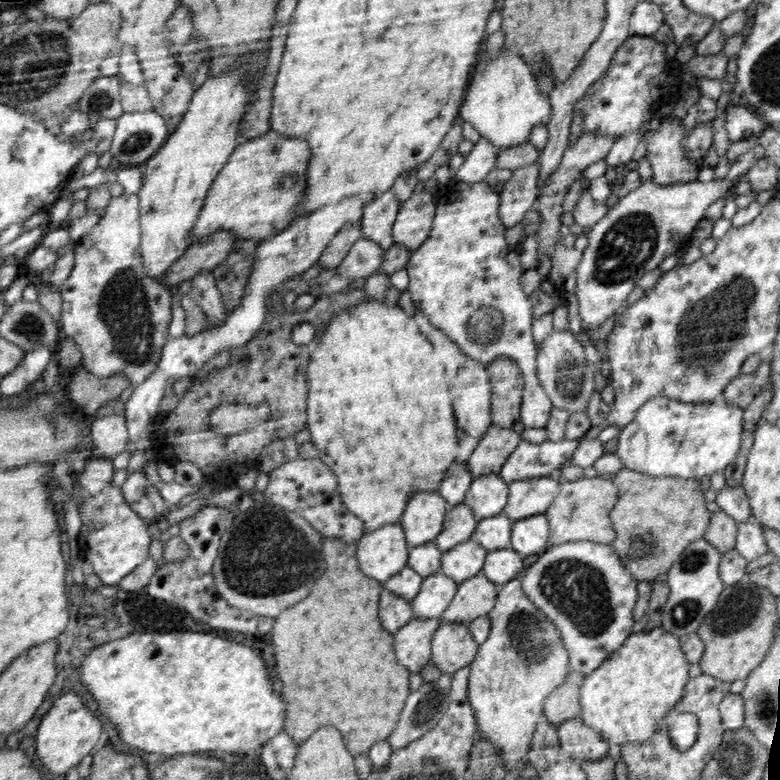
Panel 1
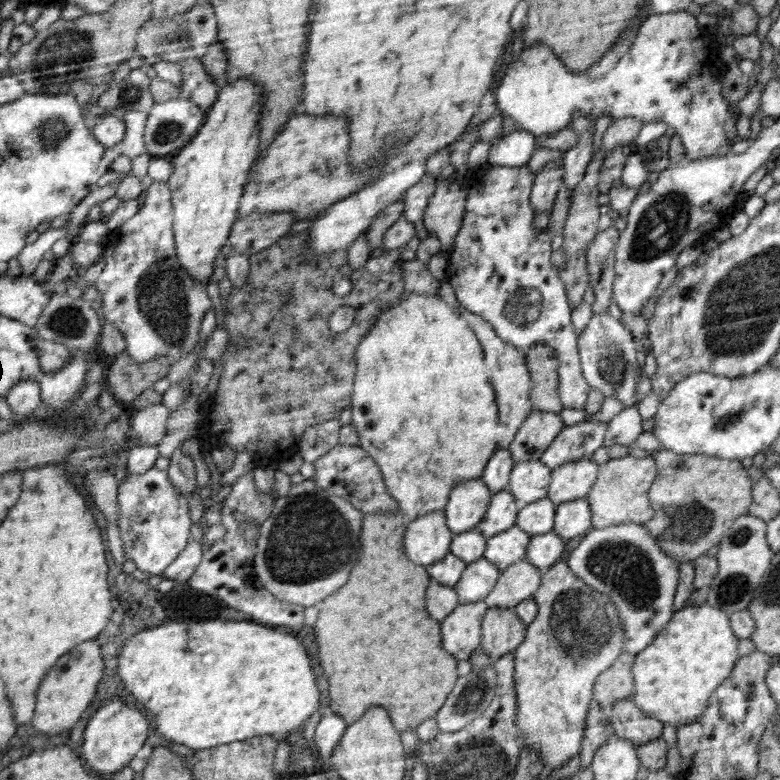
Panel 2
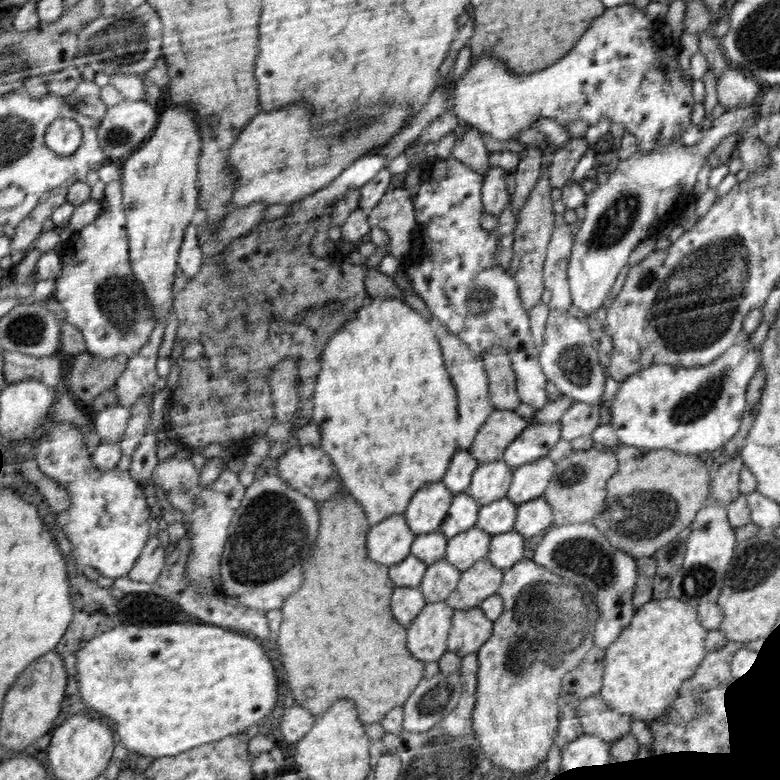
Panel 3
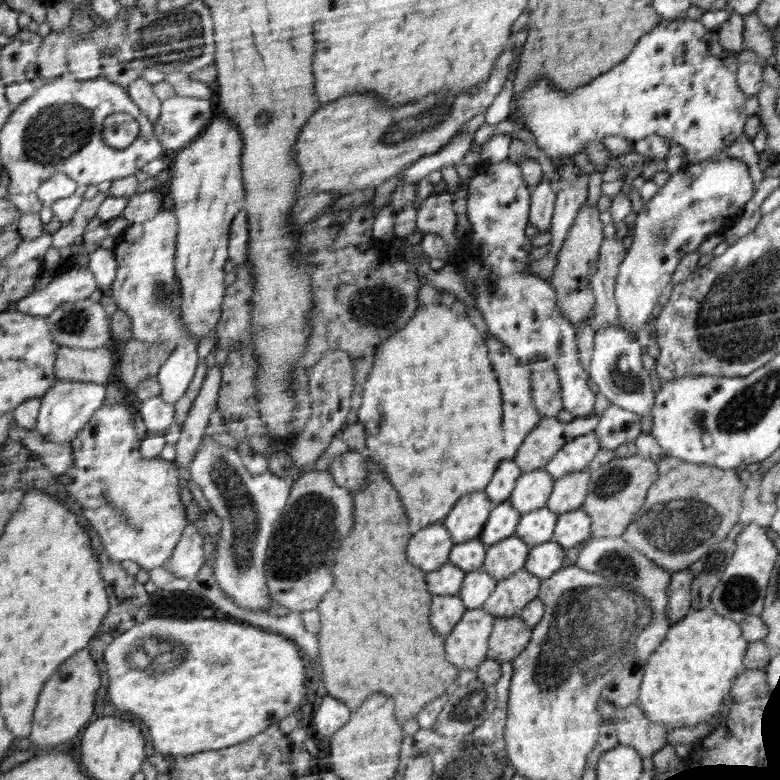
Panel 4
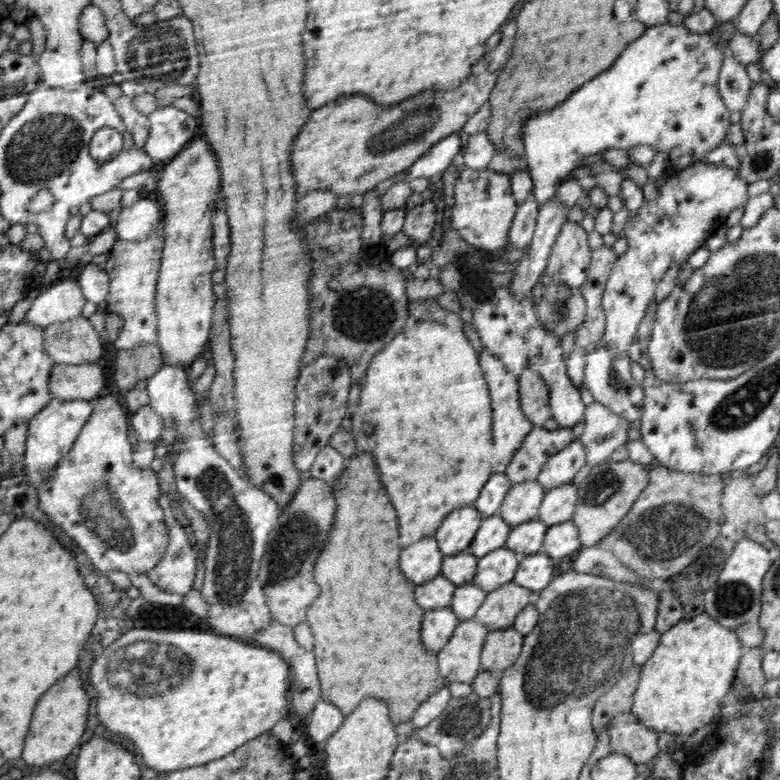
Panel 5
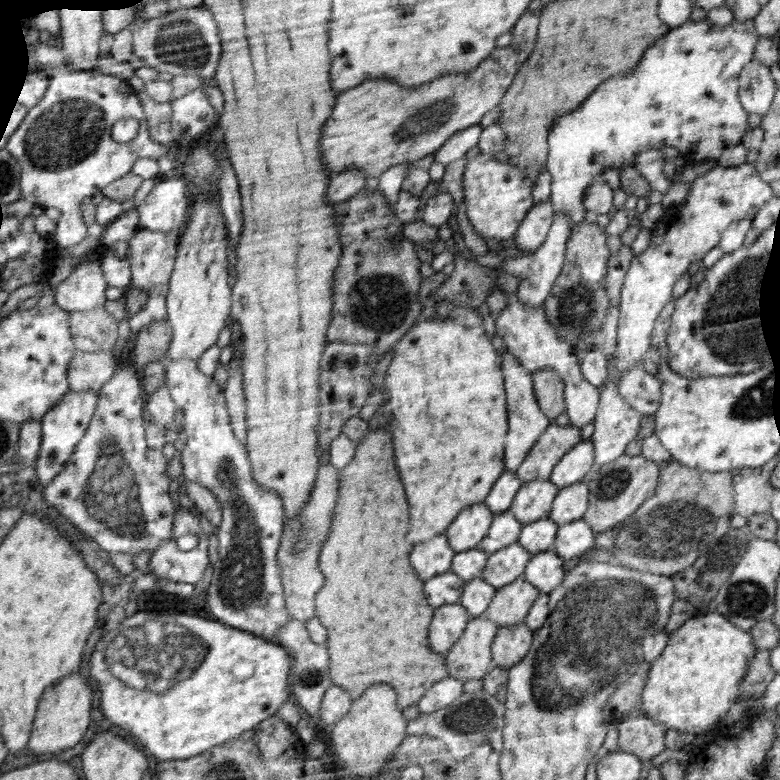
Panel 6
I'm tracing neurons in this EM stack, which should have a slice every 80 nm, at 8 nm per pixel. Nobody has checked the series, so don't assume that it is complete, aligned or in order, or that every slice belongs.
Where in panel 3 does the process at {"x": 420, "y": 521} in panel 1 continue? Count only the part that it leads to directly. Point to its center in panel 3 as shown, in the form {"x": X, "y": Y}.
{"x": 427, "y": 512}

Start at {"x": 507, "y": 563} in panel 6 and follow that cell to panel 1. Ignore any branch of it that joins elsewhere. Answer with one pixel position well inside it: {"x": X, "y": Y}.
{"x": 468, "y": 560}

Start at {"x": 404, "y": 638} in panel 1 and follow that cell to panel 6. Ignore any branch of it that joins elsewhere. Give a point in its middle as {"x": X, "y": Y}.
{"x": 471, "y": 659}

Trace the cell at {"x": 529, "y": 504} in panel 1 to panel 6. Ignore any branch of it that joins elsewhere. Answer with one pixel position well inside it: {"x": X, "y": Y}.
{"x": 571, "y": 504}

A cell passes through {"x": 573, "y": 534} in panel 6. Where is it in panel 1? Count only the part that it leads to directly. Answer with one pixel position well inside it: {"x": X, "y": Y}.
{"x": 528, "y": 536}

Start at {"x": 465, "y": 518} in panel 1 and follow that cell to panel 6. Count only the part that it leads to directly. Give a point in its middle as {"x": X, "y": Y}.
{"x": 506, "y": 530}

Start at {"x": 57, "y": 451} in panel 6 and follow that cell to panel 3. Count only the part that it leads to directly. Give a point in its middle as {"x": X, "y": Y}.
{"x": 24, "y": 406}

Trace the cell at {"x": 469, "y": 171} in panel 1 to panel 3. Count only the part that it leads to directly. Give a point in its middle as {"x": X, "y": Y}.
{"x": 469, "y": 149}

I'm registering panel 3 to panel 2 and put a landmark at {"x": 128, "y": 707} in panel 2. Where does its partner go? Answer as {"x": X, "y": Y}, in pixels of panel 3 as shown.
{"x": 94, "y": 713}

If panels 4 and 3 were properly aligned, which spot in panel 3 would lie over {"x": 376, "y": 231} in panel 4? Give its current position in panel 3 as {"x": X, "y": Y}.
{"x": 329, "y": 231}

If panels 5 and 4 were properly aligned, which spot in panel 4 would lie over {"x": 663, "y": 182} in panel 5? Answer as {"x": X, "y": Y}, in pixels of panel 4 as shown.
{"x": 679, "y": 177}

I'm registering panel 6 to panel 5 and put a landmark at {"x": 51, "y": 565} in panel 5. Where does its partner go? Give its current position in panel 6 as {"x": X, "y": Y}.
{"x": 61, "y": 550}

